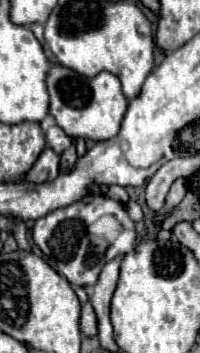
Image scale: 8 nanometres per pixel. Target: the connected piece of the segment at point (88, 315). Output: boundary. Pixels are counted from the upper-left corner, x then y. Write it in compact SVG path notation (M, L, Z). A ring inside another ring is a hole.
M90 302L82 304L82 316L80 316L80 330L84 336L96 336L98 334L98 320L94 314L94 308Z

